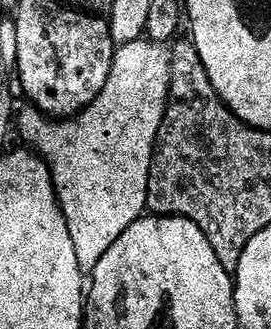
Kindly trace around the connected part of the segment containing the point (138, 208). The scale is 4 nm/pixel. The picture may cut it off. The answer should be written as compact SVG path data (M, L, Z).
M145 37L118 46L114 51L112 72L108 76L108 84L104 84L104 92L100 92L98 99L88 109L81 110L73 118L55 120L29 104L23 105L19 114L17 111L16 134L48 164L58 207L66 217L72 245L76 247L76 260L80 260L83 275L93 275L104 252L108 252L108 248L120 240L123 232L147 213L150 161L154 158L158 129L166 115L166 101L170 99L171 53L169 45L151 42Z

